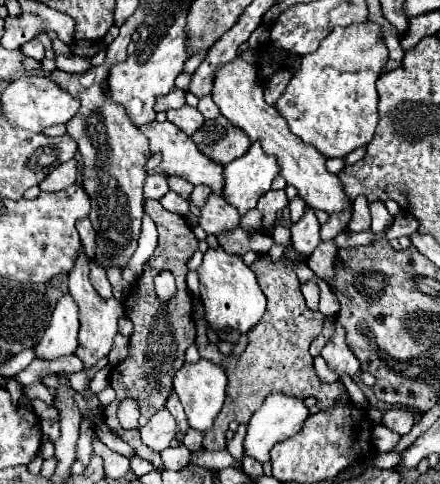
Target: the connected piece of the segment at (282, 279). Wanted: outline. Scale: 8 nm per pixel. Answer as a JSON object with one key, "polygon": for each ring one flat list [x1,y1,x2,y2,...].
{"polygon":[[260,256,250,268,258,278,258,284,264,296,268,298,268,306,266,306,266,314,262,316,262,320,248,332,246,350,240,356,226,358,222,356,222,352,216,350,216,344,198,348,202,358,208,358,214,364,222,366,228,374,228,390,226,390,224,406,218,412,214,426,204,432,202,448,206,450,224,450,226,448,224,434,228,432,228,424,232,420,248,422,250,416,262,406,266,396,274,392,290,394,296,398,312,396,316,398,320,410,330,410,332,406,338,404,336,402,338,398,346,396,346,388,340,382,326,384,314,370,308,348,310,348,310,342,320,334,322,320,316,318,314,312,306,308,296,274,282,260,272,262,270,256]]}

